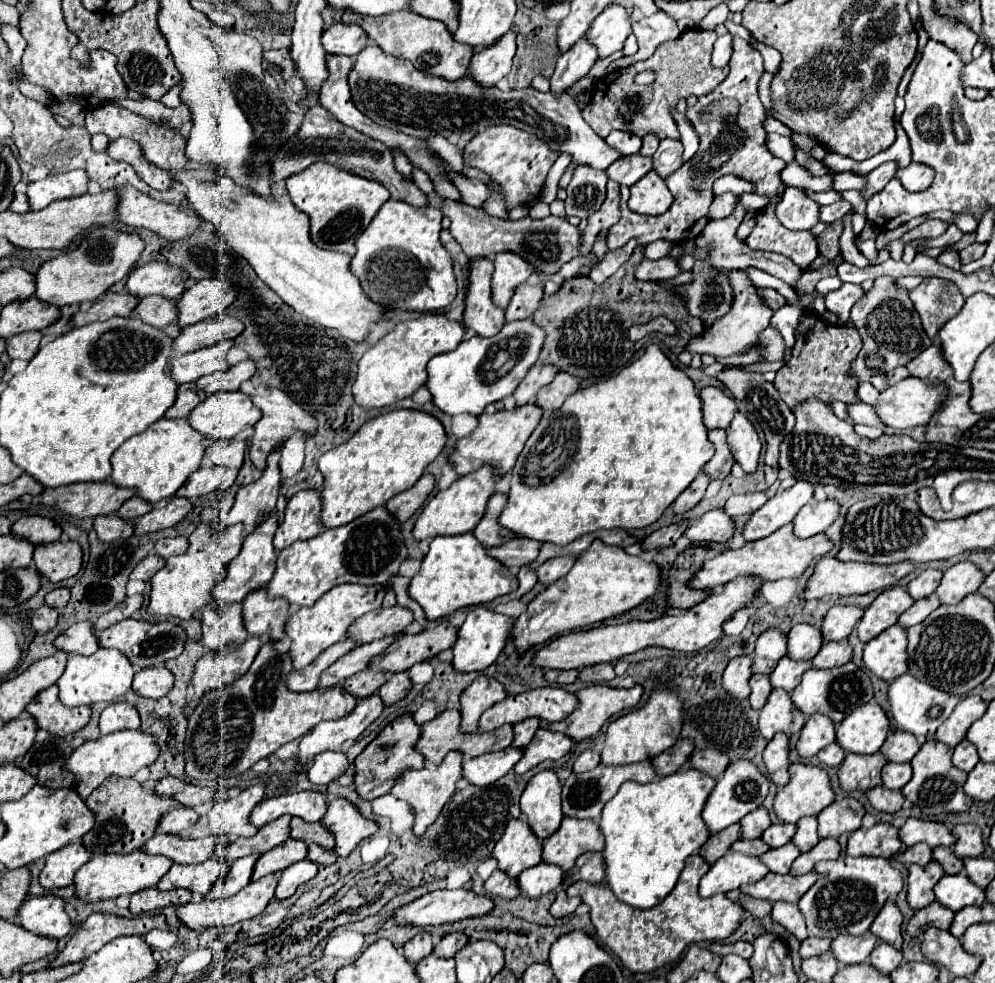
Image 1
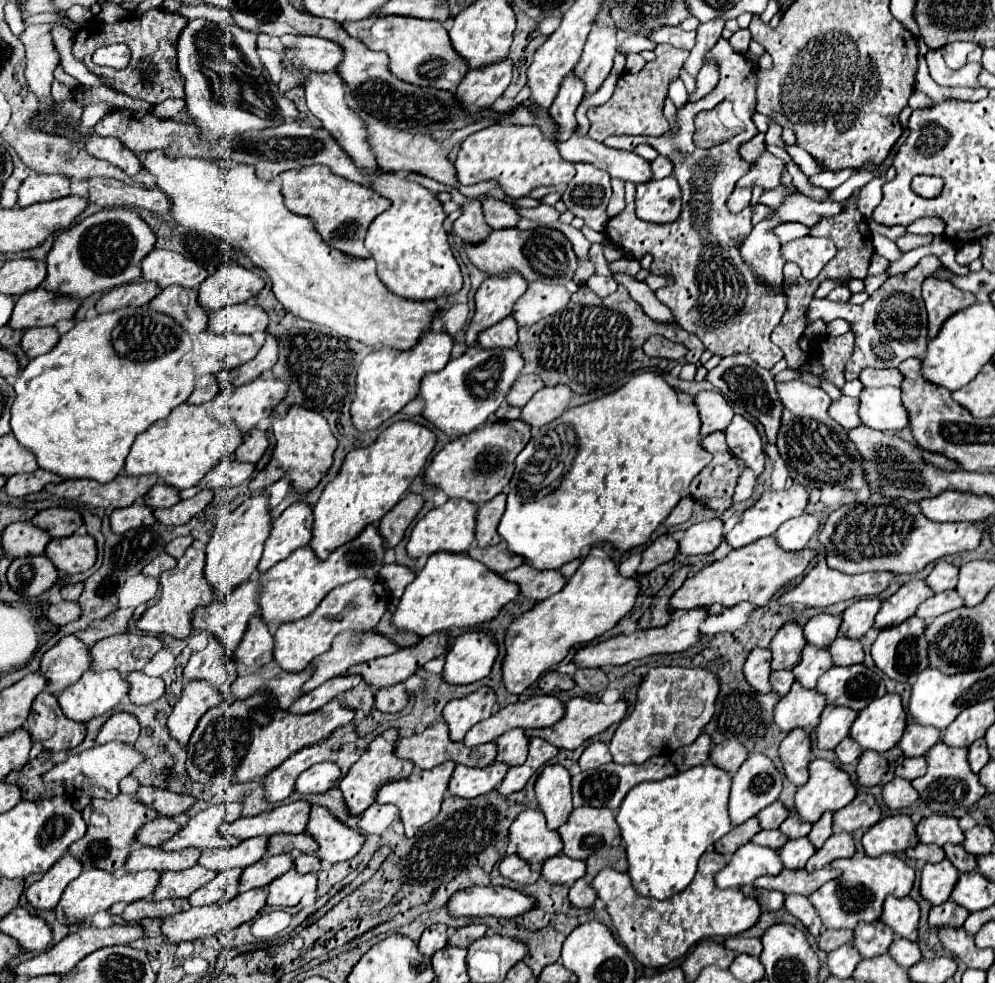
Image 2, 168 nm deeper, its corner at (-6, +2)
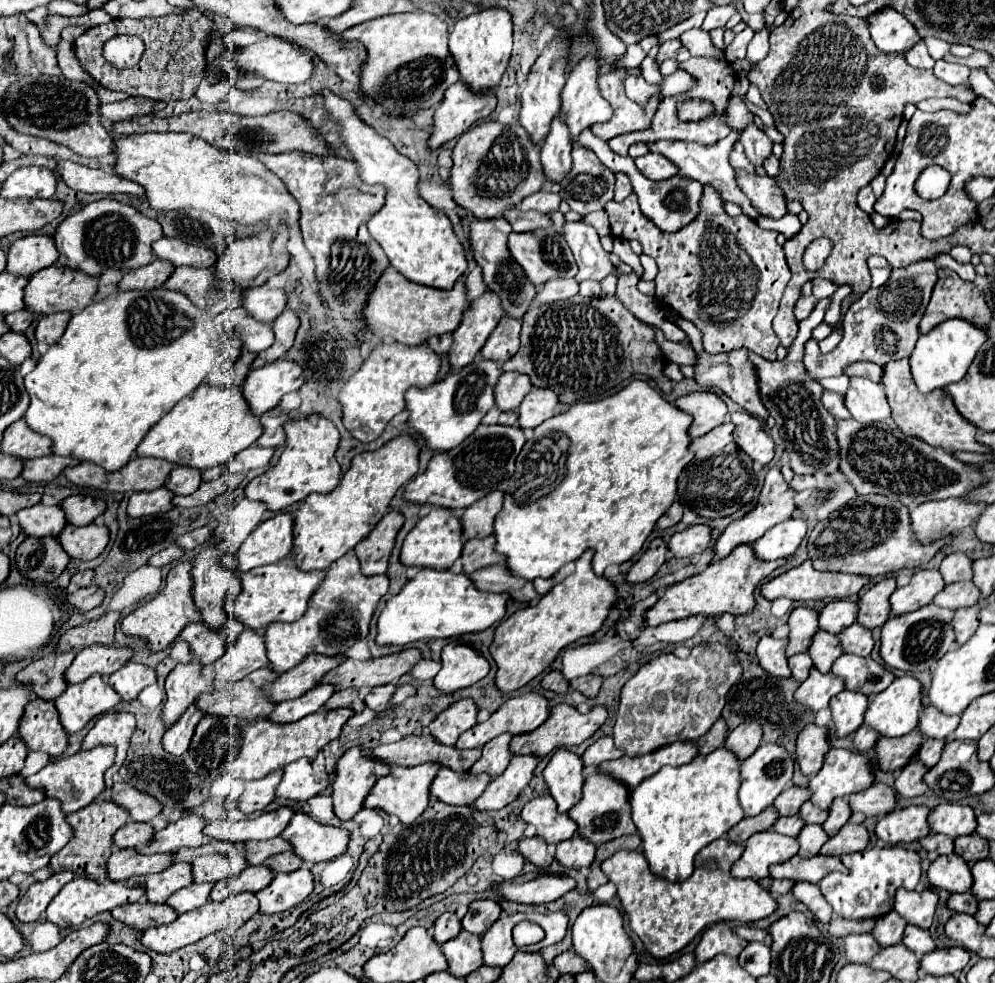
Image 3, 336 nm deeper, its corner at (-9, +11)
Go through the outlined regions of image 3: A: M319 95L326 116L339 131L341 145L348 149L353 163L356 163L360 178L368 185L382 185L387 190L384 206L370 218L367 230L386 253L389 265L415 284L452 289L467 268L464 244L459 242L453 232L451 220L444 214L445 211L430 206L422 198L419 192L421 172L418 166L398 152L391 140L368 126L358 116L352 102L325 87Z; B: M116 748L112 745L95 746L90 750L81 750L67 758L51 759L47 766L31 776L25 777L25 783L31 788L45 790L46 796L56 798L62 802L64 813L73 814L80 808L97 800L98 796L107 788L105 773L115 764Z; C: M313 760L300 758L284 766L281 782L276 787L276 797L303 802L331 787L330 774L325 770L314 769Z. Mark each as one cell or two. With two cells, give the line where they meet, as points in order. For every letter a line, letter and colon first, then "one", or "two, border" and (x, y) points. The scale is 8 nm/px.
A: one
B: one
C: one

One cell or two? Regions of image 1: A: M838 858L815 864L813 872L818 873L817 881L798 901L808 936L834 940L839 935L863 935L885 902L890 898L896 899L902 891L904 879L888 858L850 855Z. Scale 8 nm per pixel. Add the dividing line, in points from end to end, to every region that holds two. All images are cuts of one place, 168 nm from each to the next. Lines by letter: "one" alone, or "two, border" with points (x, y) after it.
A: one

